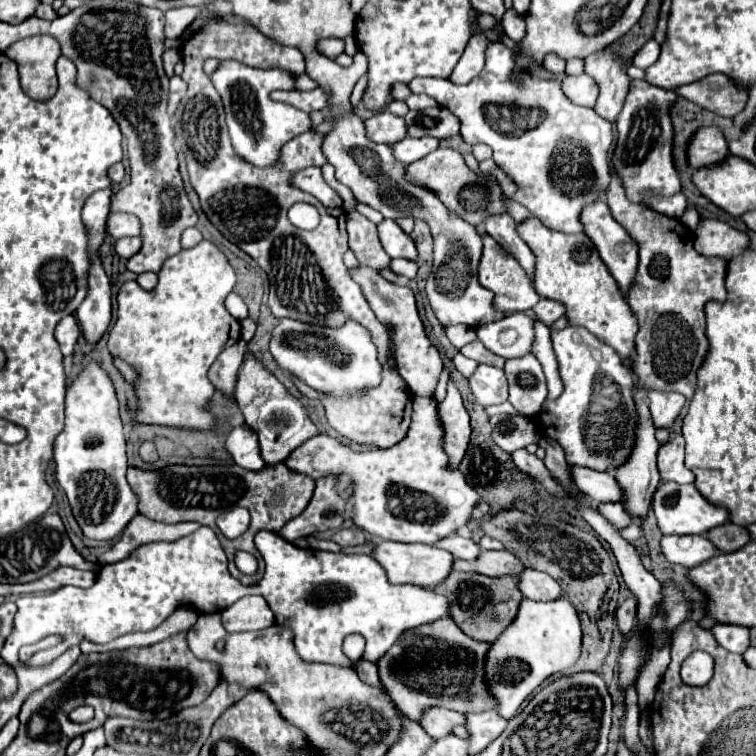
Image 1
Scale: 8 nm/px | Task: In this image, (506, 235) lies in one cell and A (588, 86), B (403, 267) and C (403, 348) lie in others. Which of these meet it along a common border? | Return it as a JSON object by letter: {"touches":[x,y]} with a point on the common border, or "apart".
{"A":"apart","B":"apart","C":"apart"}

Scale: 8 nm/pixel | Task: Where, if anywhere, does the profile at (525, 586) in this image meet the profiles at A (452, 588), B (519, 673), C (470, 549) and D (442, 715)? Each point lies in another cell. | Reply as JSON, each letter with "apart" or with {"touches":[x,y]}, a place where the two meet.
{"A":{"touches":[518,588]},"B":{"touches":[541,600]},"C":"apart","D":"apart"}

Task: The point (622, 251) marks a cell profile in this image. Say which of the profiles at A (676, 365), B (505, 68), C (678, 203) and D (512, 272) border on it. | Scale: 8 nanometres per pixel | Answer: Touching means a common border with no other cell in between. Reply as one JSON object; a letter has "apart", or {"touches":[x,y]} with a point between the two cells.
{"A":{"touches":[630,237]},"B":{"touches":[583,207]},"C":"apart","D":"apart"}

